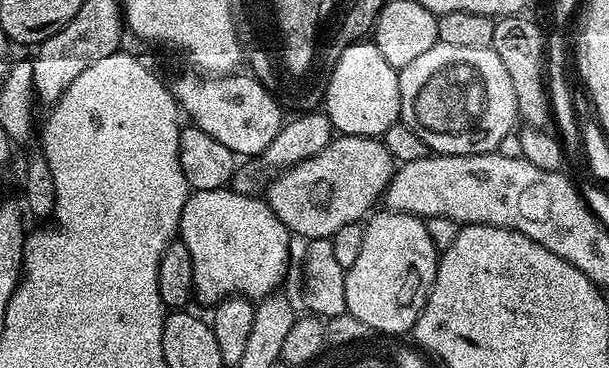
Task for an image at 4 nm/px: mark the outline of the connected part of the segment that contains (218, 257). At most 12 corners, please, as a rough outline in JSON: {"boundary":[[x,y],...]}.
{"boundary":[[192,190],[194,298],[281,289],[293,235],[263,197]]}

